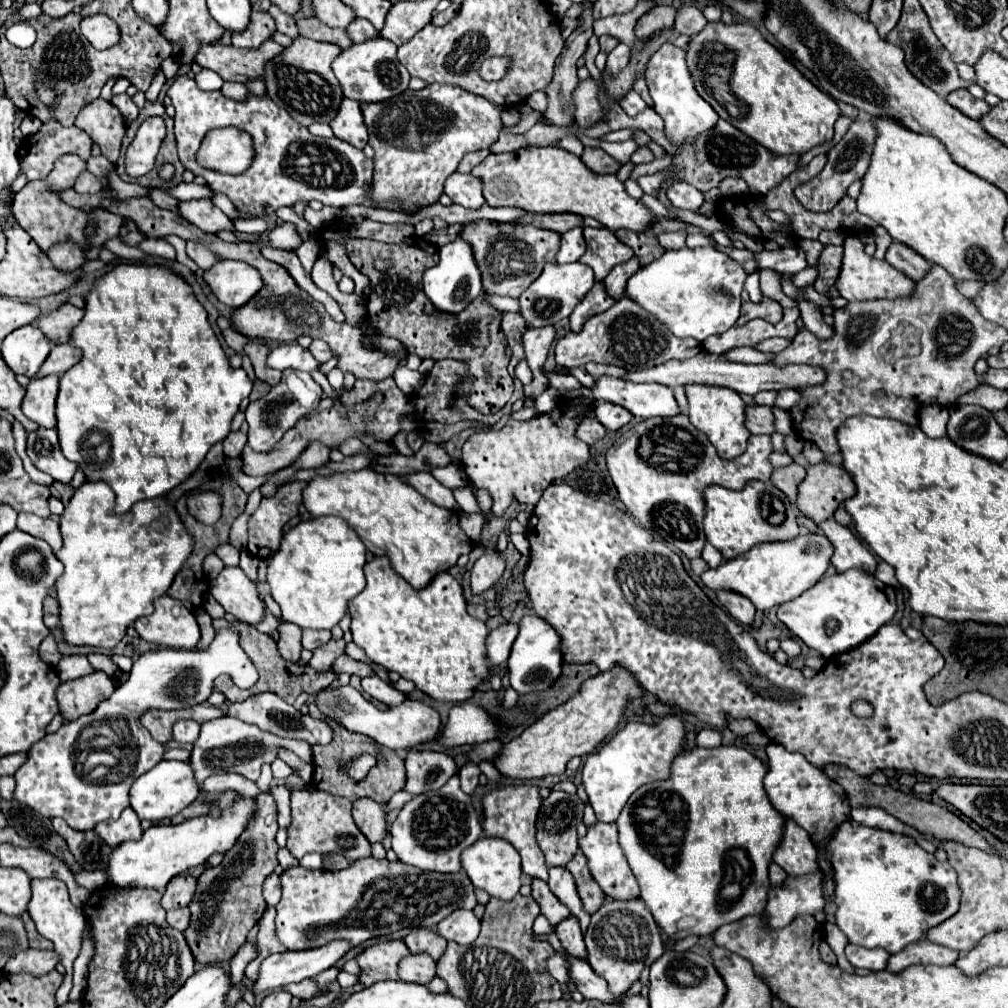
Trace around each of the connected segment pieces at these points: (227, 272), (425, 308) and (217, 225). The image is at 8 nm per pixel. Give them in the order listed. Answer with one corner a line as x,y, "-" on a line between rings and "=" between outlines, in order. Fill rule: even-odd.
238,260
218,262
204,274
204,280
218,302
226,304
228,308
244,306
262,288
262,276
258,270
=
338,220
326,228
320,230
318,242
324,244
328,238
346,242
348,248
348,258
352,264
370,278
372,292
366,302
368,310
368,320
372,326
382,330
384,336
398,338
410,354
418,354
422,358
456,358
468,364
468,374
472,378
472,392
470,392
470,406
482,414
494,414
498,412
512,396
514,384
512,376
508,374
508,344
506,336
502,334
500,322
502,322
502,312
496,310
488,300
486,294
480,294
462,314
442,314
430,298
426,298
422,286
422,274
426,268
438,264
438,248
432,244
422,244
418,246
412,244
382,244
374,240
354,240
348,236
348,224
-
374,258
386,258
392,260
392,268
388,272
378,272
374,268
-
484,364
490,364
490,380
484,372
=
212,200
182,202
180,204
180,212
182,212
182,218
186,218
192,224
196,224
200,230
204,230
208,234
216,234
220,230
236,232
234,222
220,208
216,208
212,204

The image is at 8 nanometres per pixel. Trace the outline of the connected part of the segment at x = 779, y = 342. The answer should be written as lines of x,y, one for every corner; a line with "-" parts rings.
770,338
770,340
758,342
754,348
760,350
760,352
772,352
772,354
776,354
776,352
784,350
788,344
790,344
790,340
786,342
786,338

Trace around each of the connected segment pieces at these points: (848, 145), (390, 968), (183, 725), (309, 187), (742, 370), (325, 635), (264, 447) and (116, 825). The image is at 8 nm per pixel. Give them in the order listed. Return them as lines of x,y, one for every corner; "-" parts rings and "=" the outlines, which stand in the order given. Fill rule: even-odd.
860,114
850,130
846,132
846,136
828,152
828,162
824,166
824,170
812,178
810,182
804,182
800,186
794,188
794,196
798,198
798,202
806,208
806,210
812,210
812,212
828,212
832,210
840,198
846,194
848,186
862,178
868,170
868,164
870,164
870,154
872,154
872,148
874,148
874,142
876,142
876,126
874,122
870,120
868,114
=
402,940
380,942
358,954
358,964
362,968
360,984
364,988
382,980
400,980
398,962
410,954
408,946
=
178,720
174,724
174,740
178,742
196,742
200,734
200,724
192,720
=
178,76
168,96
176,108
174,116
174,134
178,142
180,162
192,170
196,176
206,178
208,186
214,192
226,194
234,206
246,216
270,216
280,206
292,206
298,200
320,200
326,206
346,208
346,206
372,206
384,208
392,212
402,212
398,208
398,200
390,202
374,202
370,198
372,172
374,164
364,156
362,150
356,150
344,140
338,138
316,138
308,132
306,126
294,122
290,114
278,108
270,98
248,96
246,102
234,102
222,92
202,92
196,82
188,76
-
234,126
252,136
254,160
248,170
242,174
222,174
210,168
204,168
196,160
196,152
206,136
206,132
214,128
=
700,352
698,356
688,358
688,360
670,360
666,364
660,364
660,366
648,368
648,370
624,374
622,380
630,380
630,382
658,382
658,384
664,384
668,388
686,386
686,384
720,386
720,388
730,388
730,390
734,390
738,394
754,396
760,390
776,390
778,392
778,390
784,390
784,388
822,384
826,380
826,372
822,368
814,368
814,366
806,366
806,364
794,364
794,366
784,366
784,368
776,368
776,366
768,366
768,364
738,364
738,362
726,360
724,356
718,356
718,354
=
304,630
302,632
302,648
314,650
318,646
324,646
330,640
328,630
=
304,372
304,384
308,386
308,390
310,390
310,394
312,394
312,396
308,398
308,402
300,402
300,400
288,390
284,378
282,378
282,382
276,384
262,400
250,402
250,406
248,406
248,410
246,410
246,422
248,422
248,426
250,426
250,430
248,430
248,444
250,444
256,452
268,452
268,450
284,436
284,432
286,432
290,426
294,426
304,414
308,414
310,410
314,410
314,408
318,406
318,402
320,402
320,386
318,386
318,384
310,378
310,374
306,374
306,372
=
126,808
118,820
100,822
94,830
96,830
96,832
100,834
100,838
102,838
108,846
112,846
112,848
120,846
120,844
126,842
126,840
138,840
138,838
142,838
140,818
134,814
132,808

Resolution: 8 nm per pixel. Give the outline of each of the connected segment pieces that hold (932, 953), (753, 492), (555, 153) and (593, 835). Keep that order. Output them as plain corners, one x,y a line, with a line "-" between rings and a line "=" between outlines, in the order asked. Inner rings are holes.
918,940
906,950
900,950
898,954
892,954
888,960
888,970
890,972
902,972
912,964
936,964
936,966
948,966
954,964
958,958
956,950
938,946
928,940
=
748,482
746,490
734,492
722,486
710,486
704,492
706,498
706,518
704,518
704,530
706,530
706,538
708,542
724,556
724,558
736,558
738,554
748,552
752,546
762,544
762,542
784,542
784,540
794,540
800,534
800,526
796,520
796,512
792,510
788,498
770,482
-
764,494
776,496
784,502
786,506
786,520
780,526
772,526
768,524
762,516
760,516
760,500
=
530,146
520,148
518,152
490,154
472,170
472,174
482,180
488,206
514,206
532,214
570,212
578,216
592,216
612,232
620,228
646,232
656,220
656,216
640,200
626,194
624,184
616,176
602,176
588,170
578,156
558,146
=
594,822
586,836
578,840
578,848
582,850
582,854
588,860
588,870
592,874
592,878
598,882
598,886
602,888
602,892
614,900
630,900
636,898
640,894
638,882
626,862
626,856
618,844
618,828
616,824
606,824
606,822

